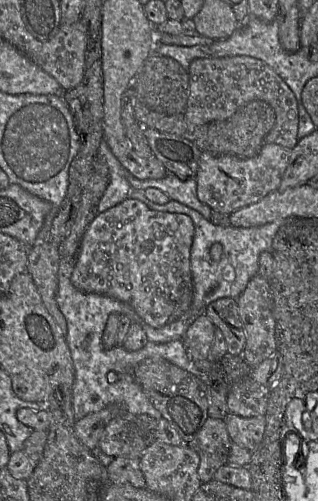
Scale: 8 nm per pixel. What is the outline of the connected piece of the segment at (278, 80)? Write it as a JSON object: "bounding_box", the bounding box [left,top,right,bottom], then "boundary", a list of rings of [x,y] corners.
{"bounding_box":[184,56,298,149],"boundary":[[[230,56],[221,58],[196,58],[189,67],[189,96],[184,112],[187,130],[194,130],[211,122],[224,121],[230,118],[240,107],[254,100],[268,103],[275,111],[276,121],[271,131],[266,135],[265,142],[275,143],[292,149],[298,142],[298,104],[293,91],[285,81],[265,62],[249,56]]]}

